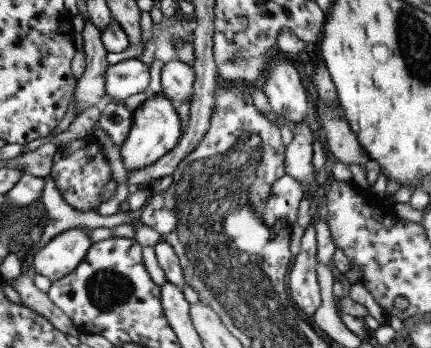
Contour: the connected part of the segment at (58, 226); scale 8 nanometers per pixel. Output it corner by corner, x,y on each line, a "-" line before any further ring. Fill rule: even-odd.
47,176
43,177
44,187
38,205
44,208
48,214
48,221
42,230
34,252
39,251
48,240
56,234
79,227
90,228
113,228
118,224
133,224
137,219
133,218
133,212
117,211
113,215
103,216
95,210
81,212
71,208
56,190
54,182

